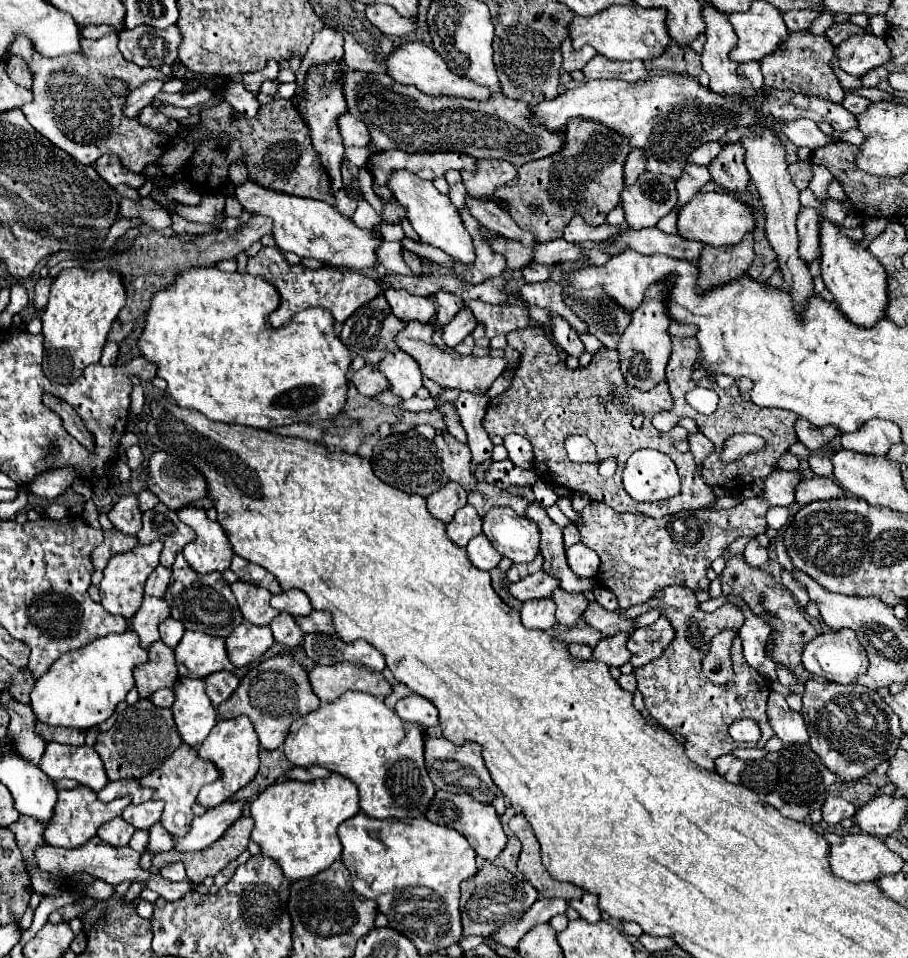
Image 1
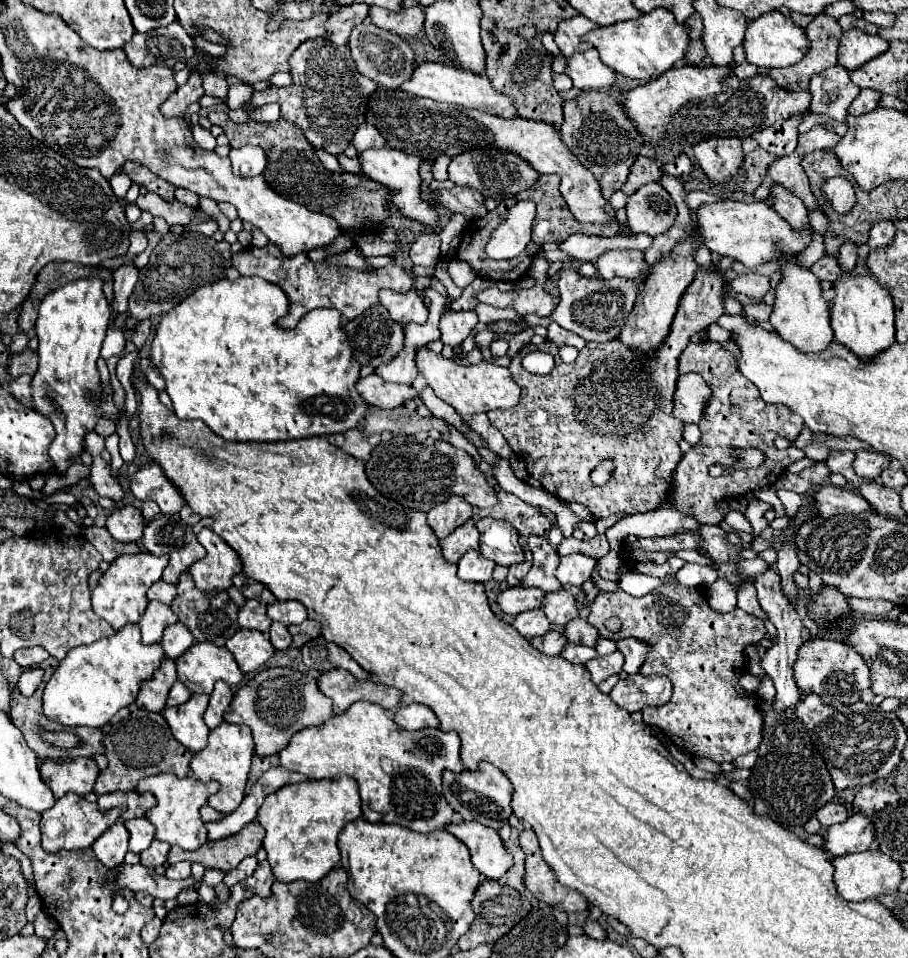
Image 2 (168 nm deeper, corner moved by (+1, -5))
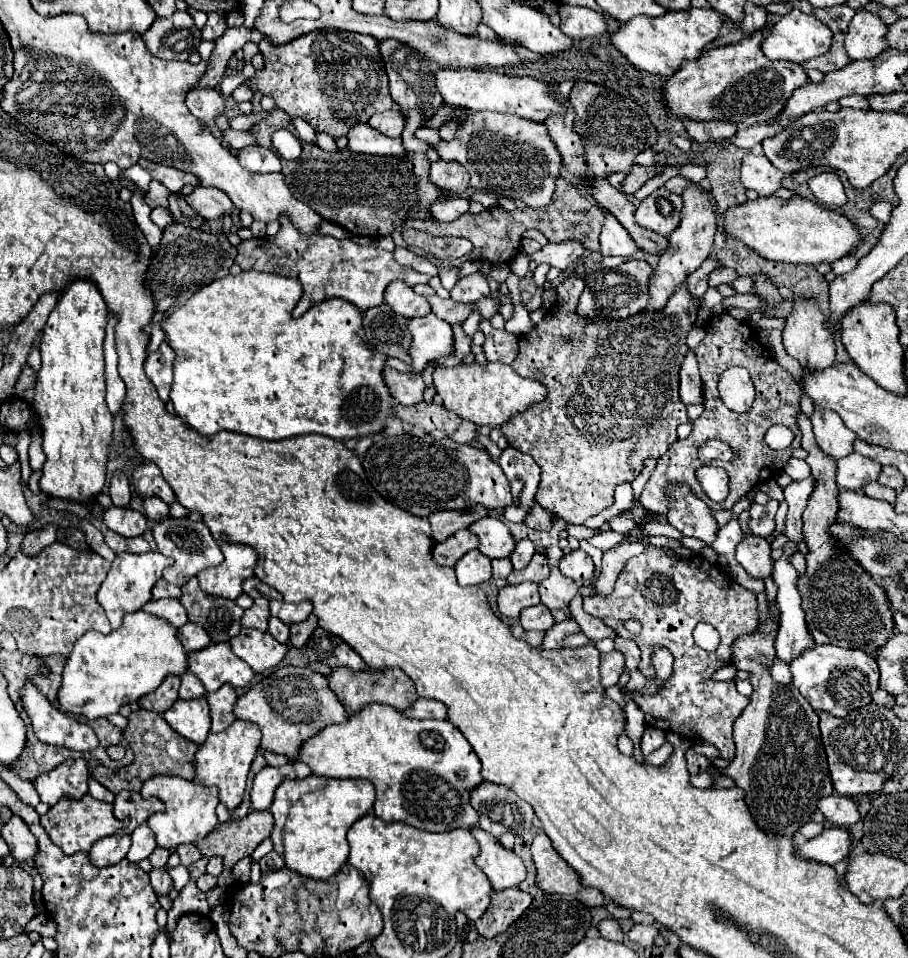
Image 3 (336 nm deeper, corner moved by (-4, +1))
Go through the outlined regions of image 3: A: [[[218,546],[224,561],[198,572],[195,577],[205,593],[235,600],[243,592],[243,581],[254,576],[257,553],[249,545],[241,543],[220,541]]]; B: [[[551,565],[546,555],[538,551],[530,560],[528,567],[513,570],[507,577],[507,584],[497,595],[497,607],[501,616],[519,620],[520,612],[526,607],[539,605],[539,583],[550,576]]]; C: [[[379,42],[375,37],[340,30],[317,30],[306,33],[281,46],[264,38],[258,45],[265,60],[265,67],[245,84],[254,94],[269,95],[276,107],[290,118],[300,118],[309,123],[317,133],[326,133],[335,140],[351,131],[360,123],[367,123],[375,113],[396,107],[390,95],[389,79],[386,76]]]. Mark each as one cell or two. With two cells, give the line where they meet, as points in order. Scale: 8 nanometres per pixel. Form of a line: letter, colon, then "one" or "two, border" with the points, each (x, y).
A: one
B: two, border (507, 584), (518, 584), (526, 580), (538, 584)
C: one

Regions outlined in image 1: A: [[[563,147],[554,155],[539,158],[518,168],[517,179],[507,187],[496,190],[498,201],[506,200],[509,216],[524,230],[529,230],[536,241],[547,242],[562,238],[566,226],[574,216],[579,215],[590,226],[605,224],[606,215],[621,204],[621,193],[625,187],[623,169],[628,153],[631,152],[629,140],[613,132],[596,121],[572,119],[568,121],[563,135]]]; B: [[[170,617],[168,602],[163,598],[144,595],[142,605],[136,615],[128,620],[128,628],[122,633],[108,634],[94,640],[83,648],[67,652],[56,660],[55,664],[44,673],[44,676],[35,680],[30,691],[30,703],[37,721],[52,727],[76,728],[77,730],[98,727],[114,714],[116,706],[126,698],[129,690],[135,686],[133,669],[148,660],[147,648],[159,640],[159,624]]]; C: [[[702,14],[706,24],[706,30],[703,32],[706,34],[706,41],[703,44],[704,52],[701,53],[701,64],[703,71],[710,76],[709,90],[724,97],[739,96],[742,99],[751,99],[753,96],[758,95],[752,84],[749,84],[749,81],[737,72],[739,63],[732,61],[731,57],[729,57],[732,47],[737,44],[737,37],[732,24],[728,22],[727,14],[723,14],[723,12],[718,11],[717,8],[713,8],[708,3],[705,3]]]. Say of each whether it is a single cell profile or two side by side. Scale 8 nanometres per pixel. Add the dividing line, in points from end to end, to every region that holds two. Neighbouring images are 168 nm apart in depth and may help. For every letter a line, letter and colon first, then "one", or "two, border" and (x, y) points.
A: one
B: two, border (128, 627), (137, 635), (139, 645), (146, 649)
C: one

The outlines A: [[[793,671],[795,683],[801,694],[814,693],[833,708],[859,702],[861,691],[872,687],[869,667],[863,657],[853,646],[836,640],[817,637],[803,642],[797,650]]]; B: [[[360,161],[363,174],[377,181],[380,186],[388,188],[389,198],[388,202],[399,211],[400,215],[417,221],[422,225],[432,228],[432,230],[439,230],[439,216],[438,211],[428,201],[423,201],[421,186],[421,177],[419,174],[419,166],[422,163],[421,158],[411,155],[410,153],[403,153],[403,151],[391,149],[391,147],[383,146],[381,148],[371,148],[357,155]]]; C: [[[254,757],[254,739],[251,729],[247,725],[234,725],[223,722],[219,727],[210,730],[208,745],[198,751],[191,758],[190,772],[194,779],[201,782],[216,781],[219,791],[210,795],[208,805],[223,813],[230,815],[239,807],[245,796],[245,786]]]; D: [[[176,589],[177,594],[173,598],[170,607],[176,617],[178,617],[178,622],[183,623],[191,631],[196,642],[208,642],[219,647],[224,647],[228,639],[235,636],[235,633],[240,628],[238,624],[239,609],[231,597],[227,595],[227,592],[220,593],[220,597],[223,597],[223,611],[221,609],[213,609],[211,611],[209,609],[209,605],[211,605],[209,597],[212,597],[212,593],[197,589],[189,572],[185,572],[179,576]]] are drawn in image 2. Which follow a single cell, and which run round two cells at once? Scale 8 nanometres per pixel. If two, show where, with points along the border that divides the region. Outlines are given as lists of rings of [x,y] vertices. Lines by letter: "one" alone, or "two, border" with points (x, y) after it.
A: one
B: one
C: one
D: one

